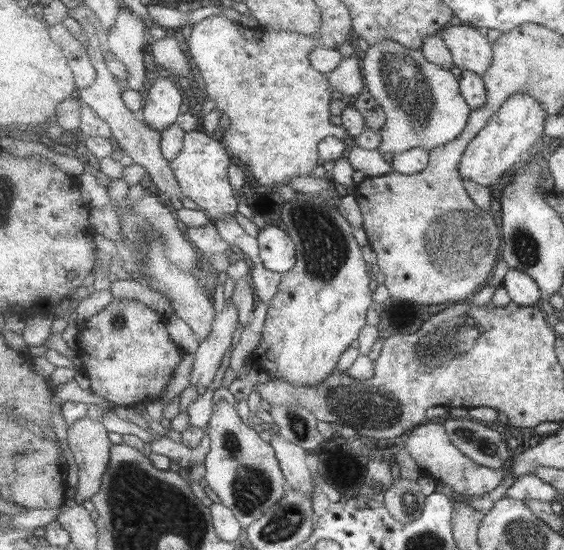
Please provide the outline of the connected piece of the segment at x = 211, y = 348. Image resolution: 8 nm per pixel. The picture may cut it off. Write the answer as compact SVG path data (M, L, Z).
M234 300L225 303L222 311L217 313L210 336L201 341L199 349L194 354L195 364L191 370L190 384L196 387L207 387L218 376L220 363L228 348L232 346L234 332L240 326L240 315Z

